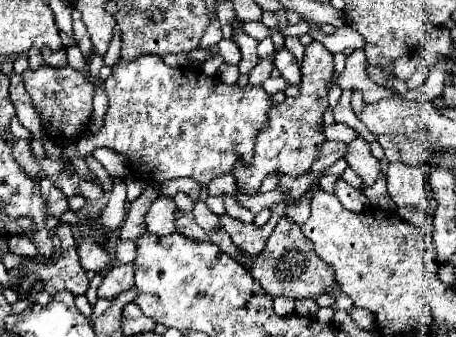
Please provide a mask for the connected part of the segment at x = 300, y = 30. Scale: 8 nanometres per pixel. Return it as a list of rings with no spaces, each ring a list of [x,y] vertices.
[[[301,20],[299,24],[295,24],[295,26],[287,26],[287,28],[273,28],[273,32],[281,32],[283,36],[303,36],[303,34],[309,34],[309,28],[313,26],[315,22],[311,22],[311,20]]]

